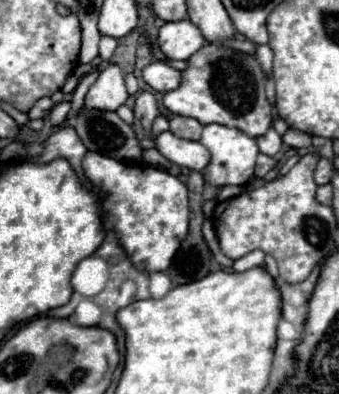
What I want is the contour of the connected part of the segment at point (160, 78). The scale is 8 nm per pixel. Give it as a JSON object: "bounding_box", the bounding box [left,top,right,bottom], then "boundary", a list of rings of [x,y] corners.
{"bounding_box":[142,61,178,91],"boundary":[[[152,61],[142,69],[142,79],[154,89],[154,91],[172,91],[178,87],[178,71],[162,61]]]}

